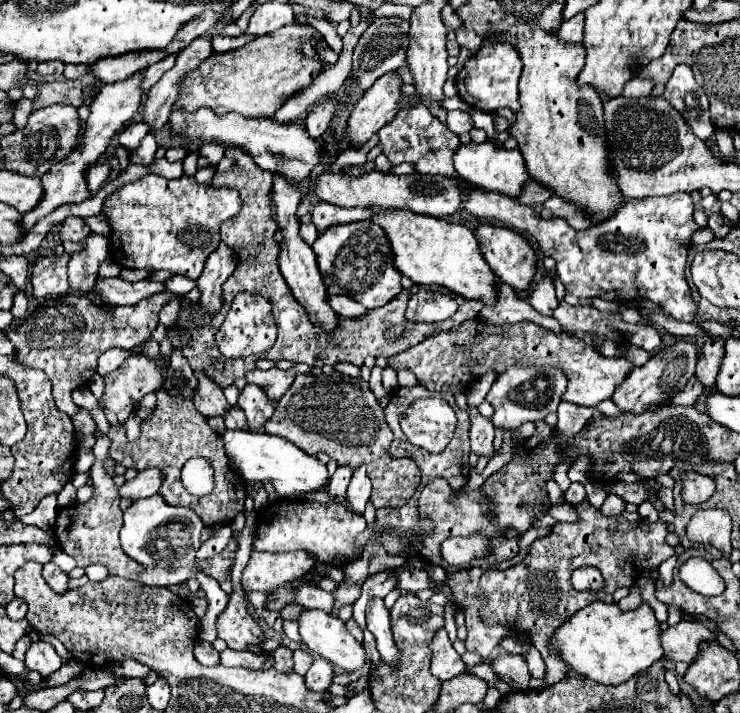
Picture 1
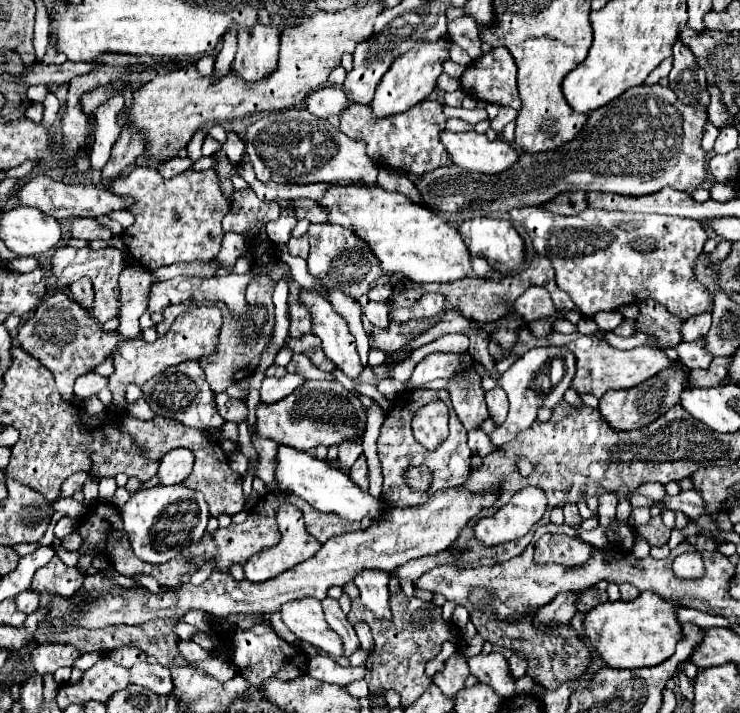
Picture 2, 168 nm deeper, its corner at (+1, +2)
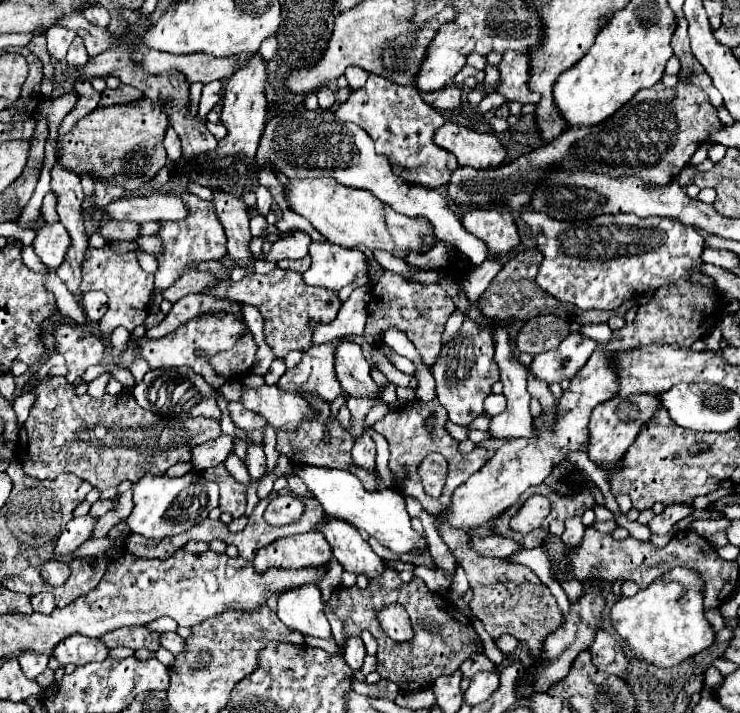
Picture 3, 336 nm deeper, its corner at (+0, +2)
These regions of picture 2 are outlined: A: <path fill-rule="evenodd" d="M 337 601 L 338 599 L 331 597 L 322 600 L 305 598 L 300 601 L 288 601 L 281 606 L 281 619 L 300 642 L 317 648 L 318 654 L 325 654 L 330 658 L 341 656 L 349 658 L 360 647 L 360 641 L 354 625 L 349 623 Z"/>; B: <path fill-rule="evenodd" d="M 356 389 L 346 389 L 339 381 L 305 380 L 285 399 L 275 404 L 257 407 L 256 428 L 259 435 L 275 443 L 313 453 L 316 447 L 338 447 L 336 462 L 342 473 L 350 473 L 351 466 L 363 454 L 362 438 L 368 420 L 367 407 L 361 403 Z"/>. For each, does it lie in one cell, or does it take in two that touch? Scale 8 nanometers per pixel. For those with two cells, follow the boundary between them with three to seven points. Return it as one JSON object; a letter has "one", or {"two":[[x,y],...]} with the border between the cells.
{"A":{"two":[[320,600],[323,618],[342,641],[343,655]]},"B":{"two":[[361,440],[344,440],[337,446]]}}

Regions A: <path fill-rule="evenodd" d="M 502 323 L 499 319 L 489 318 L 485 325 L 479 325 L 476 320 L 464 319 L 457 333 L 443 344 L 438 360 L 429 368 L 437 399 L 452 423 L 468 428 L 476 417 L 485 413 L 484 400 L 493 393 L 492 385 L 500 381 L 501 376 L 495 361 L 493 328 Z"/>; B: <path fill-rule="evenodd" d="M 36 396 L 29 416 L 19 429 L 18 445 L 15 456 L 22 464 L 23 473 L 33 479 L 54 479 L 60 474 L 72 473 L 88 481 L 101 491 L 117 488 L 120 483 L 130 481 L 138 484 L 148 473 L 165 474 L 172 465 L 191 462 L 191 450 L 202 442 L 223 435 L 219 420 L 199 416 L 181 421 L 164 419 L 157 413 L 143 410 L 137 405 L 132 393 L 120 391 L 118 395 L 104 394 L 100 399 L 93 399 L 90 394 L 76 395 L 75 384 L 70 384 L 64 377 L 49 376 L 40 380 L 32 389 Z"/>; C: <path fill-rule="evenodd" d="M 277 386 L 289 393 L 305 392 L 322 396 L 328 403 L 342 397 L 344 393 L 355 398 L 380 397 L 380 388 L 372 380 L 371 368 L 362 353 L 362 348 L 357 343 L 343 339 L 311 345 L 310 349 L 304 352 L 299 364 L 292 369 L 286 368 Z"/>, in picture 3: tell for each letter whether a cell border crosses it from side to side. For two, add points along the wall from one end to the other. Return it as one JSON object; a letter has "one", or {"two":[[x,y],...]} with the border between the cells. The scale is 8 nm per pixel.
{"A":"one","B":"one","C":{"two":[[341,339],[334,348],[334,371],[341,385],[340,387],[345,392]]}}

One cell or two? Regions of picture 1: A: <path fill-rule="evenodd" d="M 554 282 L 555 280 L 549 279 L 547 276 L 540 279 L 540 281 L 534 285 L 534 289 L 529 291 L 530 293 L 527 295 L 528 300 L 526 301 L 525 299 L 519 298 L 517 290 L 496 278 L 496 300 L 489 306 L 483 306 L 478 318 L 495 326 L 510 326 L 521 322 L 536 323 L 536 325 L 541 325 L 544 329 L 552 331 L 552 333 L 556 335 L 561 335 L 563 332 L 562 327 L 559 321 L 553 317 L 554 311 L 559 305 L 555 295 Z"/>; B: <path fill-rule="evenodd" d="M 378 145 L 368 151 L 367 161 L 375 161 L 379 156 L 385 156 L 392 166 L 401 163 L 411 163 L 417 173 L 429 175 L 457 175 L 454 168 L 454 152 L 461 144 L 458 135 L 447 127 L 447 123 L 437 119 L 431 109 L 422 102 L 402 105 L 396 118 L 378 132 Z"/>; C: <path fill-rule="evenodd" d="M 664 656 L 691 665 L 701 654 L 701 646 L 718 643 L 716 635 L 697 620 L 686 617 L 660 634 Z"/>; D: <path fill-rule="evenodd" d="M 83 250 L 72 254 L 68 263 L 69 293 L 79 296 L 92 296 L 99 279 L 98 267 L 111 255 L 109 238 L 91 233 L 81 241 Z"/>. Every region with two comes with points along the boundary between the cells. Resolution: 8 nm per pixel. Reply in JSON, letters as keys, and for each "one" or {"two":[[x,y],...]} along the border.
{"A":{"two":[[526,302],[538,313],[552,316]]},"B":"one","C":"one","D":"one"}

